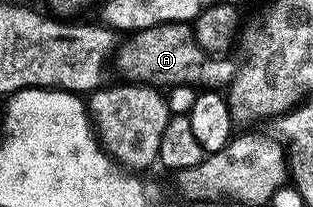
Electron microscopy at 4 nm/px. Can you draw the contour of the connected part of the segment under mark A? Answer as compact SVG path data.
M170 22L161 24L153 28L134 31L123 42L123 47L118 47L113 58L113 66L119 69L120 79L131 84L142 84L144 86L154 86L156 88L170 88L172 86L193 86L200 91L217 90L222 91L230 87L231 81L235 79L236 63L230 62L227 56L212 56L199 47L195 39L195 31L188 23Z

